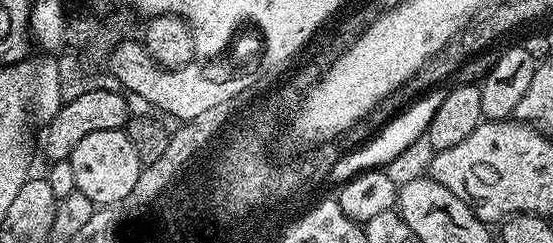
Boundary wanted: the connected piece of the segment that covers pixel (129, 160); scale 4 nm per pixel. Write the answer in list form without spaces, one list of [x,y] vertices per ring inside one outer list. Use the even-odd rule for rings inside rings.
[[[125,129],[92,131],[92,135],[84,135],[68,159],[72,163],[77,192],[88,195],[95,207],[121,206],[121,201],[129,198],[143,168],[140,155],[136,155],[136,147],[132,147],[132,139],[128,139]]]

